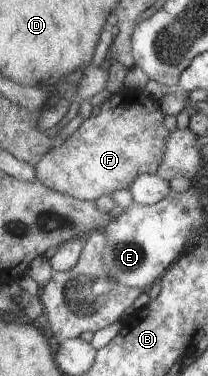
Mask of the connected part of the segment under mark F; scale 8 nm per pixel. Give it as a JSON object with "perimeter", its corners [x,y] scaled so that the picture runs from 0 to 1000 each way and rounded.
{"perimeter":[[[591,242],[543,250],[510,269],[486,274],[486,295],[476,298],[476,303],[466,303],[466,309],[438,306],[428,314],[404,319],[399,330],[389,330],[389,335],[370,346],[361,346],[351,356],[337,356],[288,386],[255,391],[240,404],[192,420],[197,426],[168,441],[173,471],[226,500],[255,503],[260,508],[346,524],[365,524],[370,529],[394,535],[457,535],[466,532],[466,527],[495,519],[524,521],[543,516],[553,505],[591,505],[591,500],[620,503],[668,468],[697,460],[745,465],[769,447],[769,436],[784,431],[784,426],[793,426],[798,386],[808,383],[817,362],[813,346],[803,346],[803,340],[793,340],[793,330],[784,330],[784,314],[793,314],[793,309],[784,309],[784,301],[784,293],[764,293],[764,287],[745,287],[745,282],[707,287],[707,282],[697,282],[697,277],[678,277],[678,271],[611,269],[611,258],[601,255],[601,247]]]}

